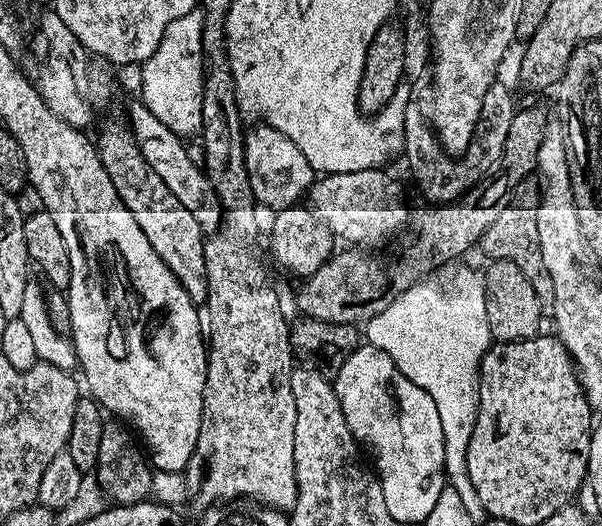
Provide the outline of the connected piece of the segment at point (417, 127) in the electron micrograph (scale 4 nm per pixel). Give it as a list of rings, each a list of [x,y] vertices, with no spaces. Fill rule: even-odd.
[[[503,82],[492,84],[483,99],[470,146],[462,153],[462,158],[452,159],[440,145],[429,117],[425,113],[423,116],[415,106],[405,108],[402,156],[403,159],[408,159],[408,168],[412,171],[413,178],[420,183],[420,192],[428,199],[425,201],[429,205],[451,204],[489,175],[490,169],[500,162],[502,146],[506,146],[506,130],[510,130],[510,122],[516,117],[517,111],[518,104],[512,101],[511,90]]]

